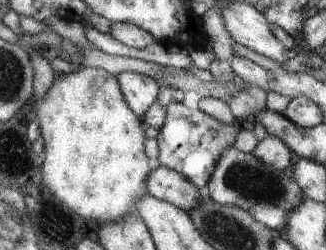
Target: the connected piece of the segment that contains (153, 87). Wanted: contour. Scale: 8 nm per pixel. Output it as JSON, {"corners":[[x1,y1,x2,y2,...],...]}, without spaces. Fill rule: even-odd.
{"corners":[[121,72,117,75,121,93,127,105,139,117,146,113,150,105,157,102,158,81,151,76,137,72]]}

